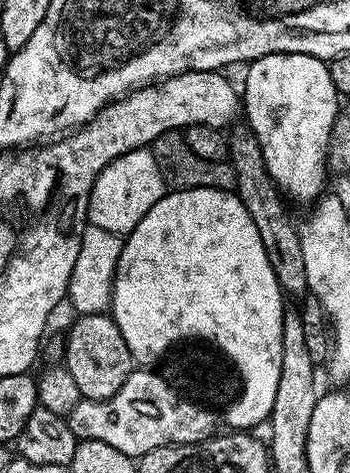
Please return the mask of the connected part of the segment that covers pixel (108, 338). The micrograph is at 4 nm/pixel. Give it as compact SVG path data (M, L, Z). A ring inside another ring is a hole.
M110 314L79 315L76 320L67 331L67 348L63 351L67 371L73 373L73 382L82 398L113 397L137 367L135 358L129 353L129 345L125 345L125 337L121 337L121 329L117 329Z

